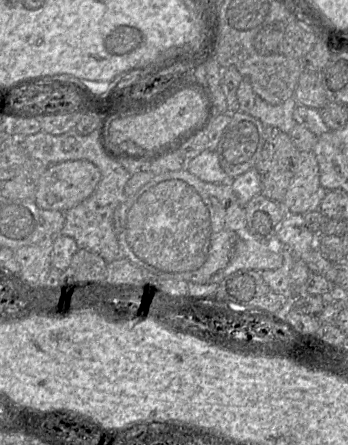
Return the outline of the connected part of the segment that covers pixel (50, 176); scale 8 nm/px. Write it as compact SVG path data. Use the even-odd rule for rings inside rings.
M90 161L52 164L39 179L34 201L43 209L66 212L88 198L100 180L100 170Z

